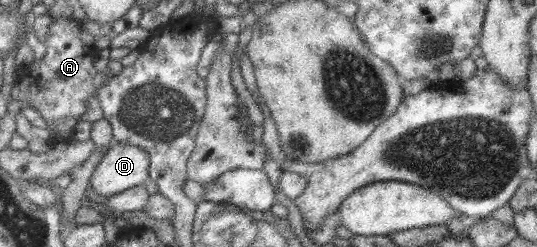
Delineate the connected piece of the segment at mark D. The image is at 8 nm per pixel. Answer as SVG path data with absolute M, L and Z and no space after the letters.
M115 143L92 178L92 187L108 199L135 186L142 186L151 178L152 157L147 150L137 145Z

